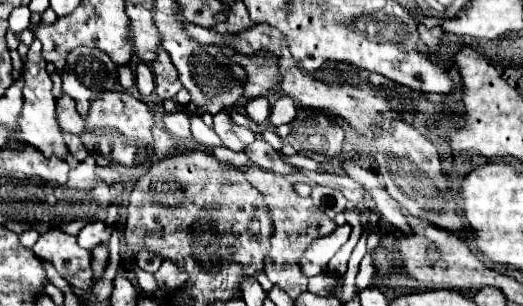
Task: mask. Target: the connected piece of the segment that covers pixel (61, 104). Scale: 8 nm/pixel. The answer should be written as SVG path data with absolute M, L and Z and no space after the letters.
M68 95L56 97L56 119L62 131L80 135L84 131L84 117L76 113L76 103Z

